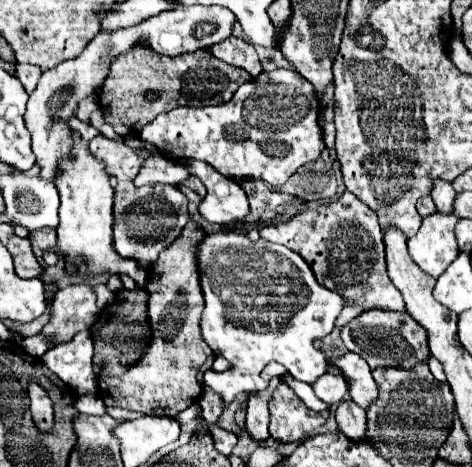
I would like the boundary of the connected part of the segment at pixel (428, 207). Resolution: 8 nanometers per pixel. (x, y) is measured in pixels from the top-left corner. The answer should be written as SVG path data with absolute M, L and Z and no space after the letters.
M430 196L420 198L420 202L416 204L416 208L418 208L418 214L420 214L422 218L428 218L428 216L436 214L436 206L434 206L434 202L432 202L432 198L430 198Z

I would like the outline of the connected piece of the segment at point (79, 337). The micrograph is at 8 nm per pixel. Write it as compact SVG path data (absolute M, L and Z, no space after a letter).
M78 332L70 342L50 348L40 360L78 394L98 390L98 378L92 370L92 338L90 332Z

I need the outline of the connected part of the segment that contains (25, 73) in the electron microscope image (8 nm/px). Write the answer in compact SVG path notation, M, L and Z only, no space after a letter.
M16 64L16 78L24 84L28 94L32 94L32 90L36 88L40 76L42 76L40 68L36 68L32 64Z

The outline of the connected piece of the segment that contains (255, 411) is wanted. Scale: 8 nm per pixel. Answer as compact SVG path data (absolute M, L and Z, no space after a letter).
M274 376L268 382L268 388L264 392L256 392L250 394L248 398L248 412L246 412L246 430L250 432L252 438L256 440L264 440L268 438L268 404L272 400L272 394L276 390L276 386L280 384L280 376Z

